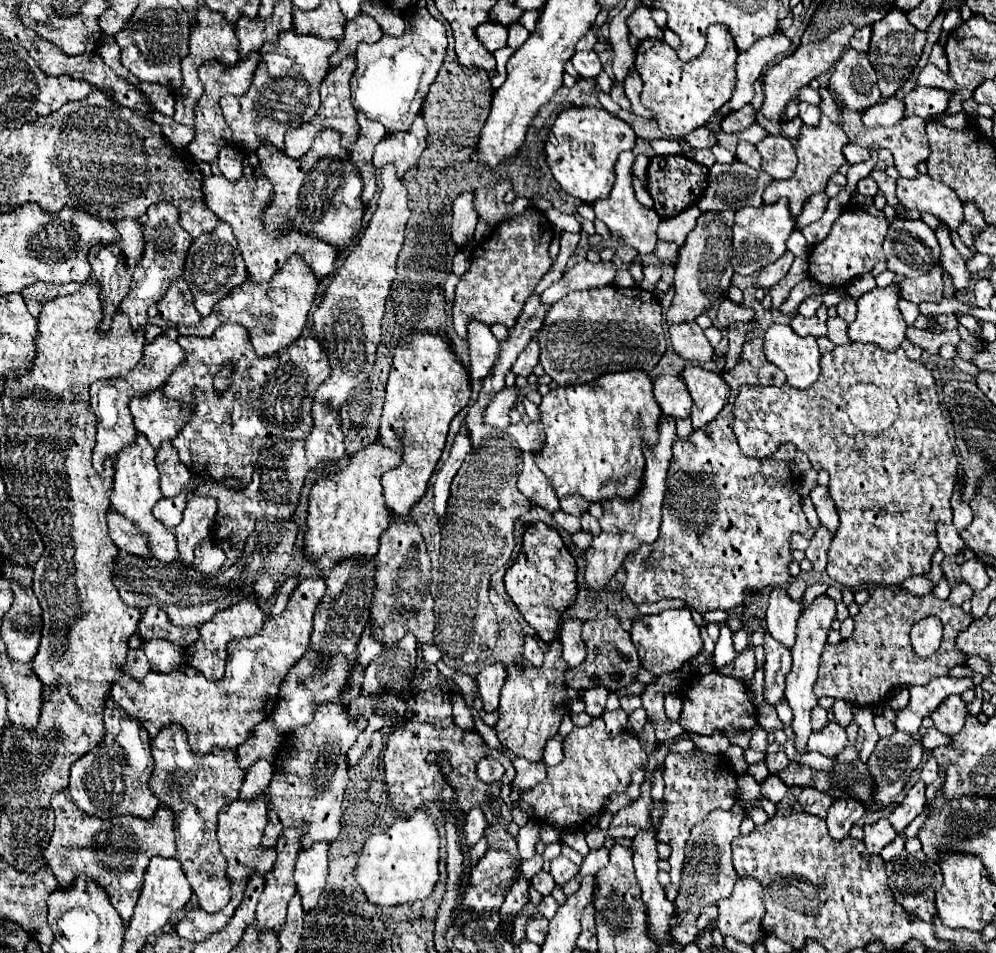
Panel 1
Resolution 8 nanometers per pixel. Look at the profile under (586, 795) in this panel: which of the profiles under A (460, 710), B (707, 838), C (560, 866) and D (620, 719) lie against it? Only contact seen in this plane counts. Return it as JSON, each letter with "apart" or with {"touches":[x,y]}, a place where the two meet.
{"A":"apart","B":"apart","C":"apart","D":{"touches":[607,731]}}

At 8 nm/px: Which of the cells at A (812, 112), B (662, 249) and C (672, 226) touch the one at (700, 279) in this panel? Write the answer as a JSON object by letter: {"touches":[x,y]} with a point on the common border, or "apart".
{"A":"apart","B":{"touches":[677,255]},"C":{"touches":[691,231]}}

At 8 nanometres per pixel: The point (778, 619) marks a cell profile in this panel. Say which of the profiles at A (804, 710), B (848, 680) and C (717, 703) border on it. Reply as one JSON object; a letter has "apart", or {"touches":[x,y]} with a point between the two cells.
{"A":{"touches":[796,628]},"B":"apart","C":"apart"}

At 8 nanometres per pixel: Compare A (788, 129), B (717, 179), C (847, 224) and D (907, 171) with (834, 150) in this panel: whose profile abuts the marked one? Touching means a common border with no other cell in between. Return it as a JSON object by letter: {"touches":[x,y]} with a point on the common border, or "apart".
{"A":{"touches":[800,130]},"B":{"touches":[764,191]},"C":"apart","D":{"touches":[844,132]}}

